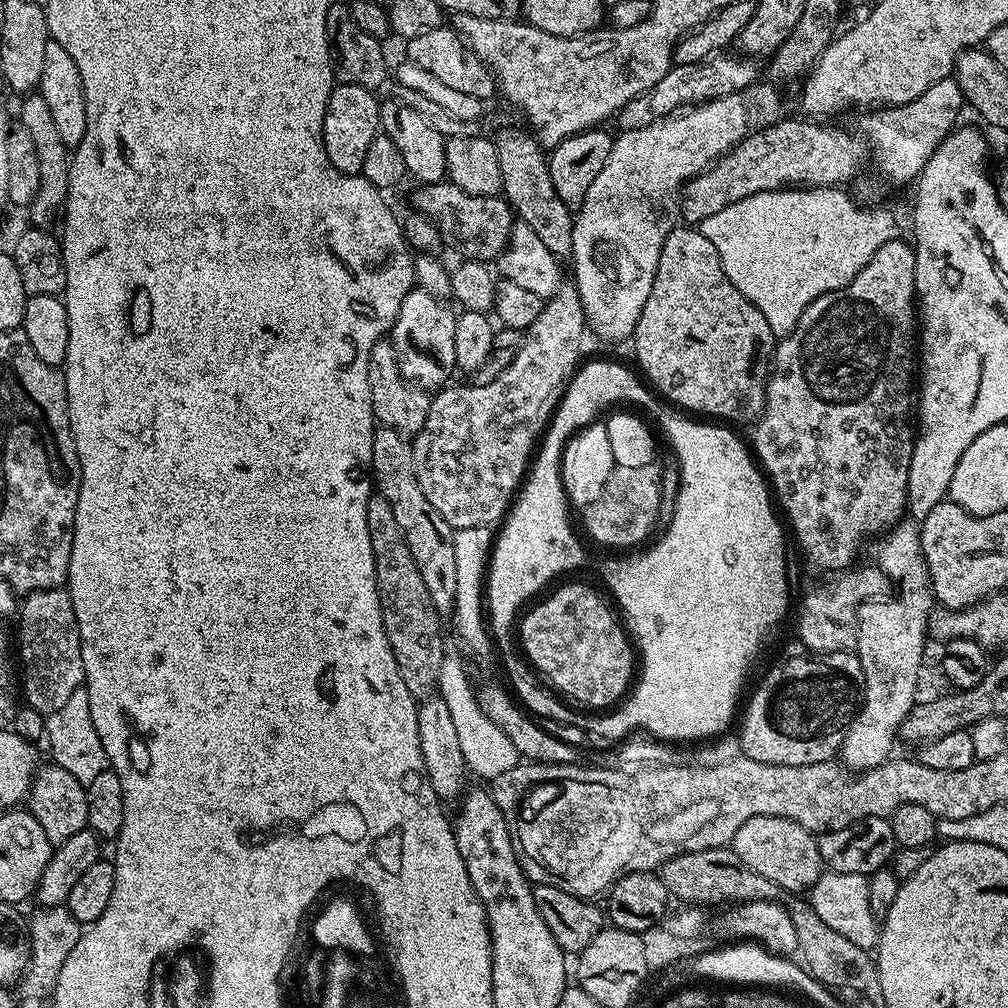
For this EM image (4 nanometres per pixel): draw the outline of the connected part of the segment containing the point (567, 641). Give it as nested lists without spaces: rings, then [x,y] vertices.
[[[582,582],[566,584],[536,605],[525,618],[523,615],[518,626],[523,655],[533,669],[542,675],[555,691],[567,699],[574,698],[592,707],[589,708],[592,710],[604,710],[615,705],[627,693],[636,668],[634,650],[625,627],[617,618],[609,601],[606,598],[605,600],[596,589]]]

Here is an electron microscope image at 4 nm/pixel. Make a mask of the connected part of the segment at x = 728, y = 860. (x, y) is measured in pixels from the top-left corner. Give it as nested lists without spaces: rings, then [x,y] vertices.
[[[725,846],[723,848],[711,848],[710,850],[698,850],[697,852],[683,852],[667,860],[665,864],[658,870],[658,875],[660,881],[666,886],[669,897],[673,901],[684,900],[685,905],[688,906],[705,906],[704,904],[724,904],[727,900],[734,900],[732,902],[747,902],[749,900],[774,900],[777,902],[783,901],[785,899],[786,893],[783,888],[779,888],[774,882],[770,882],[770,878],[762,878],[762,874],[754,874],[754,870],[750,870],[750,866],[746,866],[742,862],[742,858],[738,858],[738,854],[734,854],[731,847]]]

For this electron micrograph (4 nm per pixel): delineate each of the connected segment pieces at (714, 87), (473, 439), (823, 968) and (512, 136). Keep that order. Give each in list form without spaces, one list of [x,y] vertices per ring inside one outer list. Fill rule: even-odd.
[[[743,54],[736,55],[737,57],[728,55],[707,56],[706,59],[697,64],[673,63],[666,78],[654,82],[654,86],[650,86],[650,90],[646,90],[641,96],[635,96],[625,108],[620,109],[618,121],[620,120],[621,125],[619,127],[623,131],[629,132],[635,128],[650,126],[650,122],[654,122],[671,112],[676,112],[679,108],[687,108],[693,104],[702,104],[705,100],[713,100],[714,98],[722,98],[726,94],[741,92],[751,88],[761,79],[762,64],[759,59]]]
[[[561,283],[559,292],[545,303],[542,314],[538,314],[523,333],[523,340],[508,368],[502,369],[489,384],[480,384],[477,388],[445,386],[432,396],[426,426],[411,441],[414,474],[418,474],[418,486],[422,486],[422,494],[426,494],[430,506],[446,518],[453,530],[466,526],[496,526],[505,519],[529,470],[534,449],[559,408],[566,385],[581,367],[580,343],[584,332],[586,336],[584,307],[575,283]]]
[[[792,898],[787,901],[786,907],[790,914],[790,922],[794,922],[794,934],[798,934],[798,946],[796,951],[808,973],[815,980],[829,986],[836,984],[849,984],[852,988],[864,992],[864,996],[870,1003],[876,1006],[883,1005],[882,986],[878,978],[878,970],[873,953],[862,946],[854,946],[850,938],[842,938],[838,930],[830,930],[818,914],[814,914],[811,903],[804,898]]]
[[[504,128],[494,143],[498,150],[498,167],[502,169],[502,196],[508,201],[519,223],[530,226],[539,240],[557,258],[568,258],[572,255],[572,222],[573,209],[558,198],[554,182],[550,178],[548,157],[531,131],[520,128]]]

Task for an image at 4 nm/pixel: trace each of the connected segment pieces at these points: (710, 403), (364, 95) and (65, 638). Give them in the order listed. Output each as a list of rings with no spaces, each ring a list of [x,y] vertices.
[[[678,226],[666,238],[658,258],[658,274],[654,274],[654,286],[650,286],[650,298],[646,298],[646,306],[642,306],[642,314],[636,323],[635,340],[639,371],[646,380],[648,375],[647,383],[665,401],[673,405],[681,404],[676,406],[689,408],[684,410],[720,422],[752,422],[764,409],[764,386],[768,382],[774,351],[770,322],[766,322],[760,311],[738,290],[738,286],[726,278],[722,258],[718,258],[718,250],[714,250],[714,242],[709,242],[700,233],[699,227]]]
[[[337,83],[326,106],[326,118],[322,126],[322,138],[328,160],[342,174],[358,176],[362,173],[362,162],[366,162],[366,150],[380,132],[381,101],[371,88]]]
[[[64,588],[27,593],[19,605],[19,616],[20,629],[17,632],[15,629],[14,640],[18,645],[18,664],[22,669],[22,696],[23,699],[24,696],[28,699],[25,700],[27,707],[38,710],[47,718],[70,699],[74,690],[83,685],[84,663],[80,627],[70,594]]]

